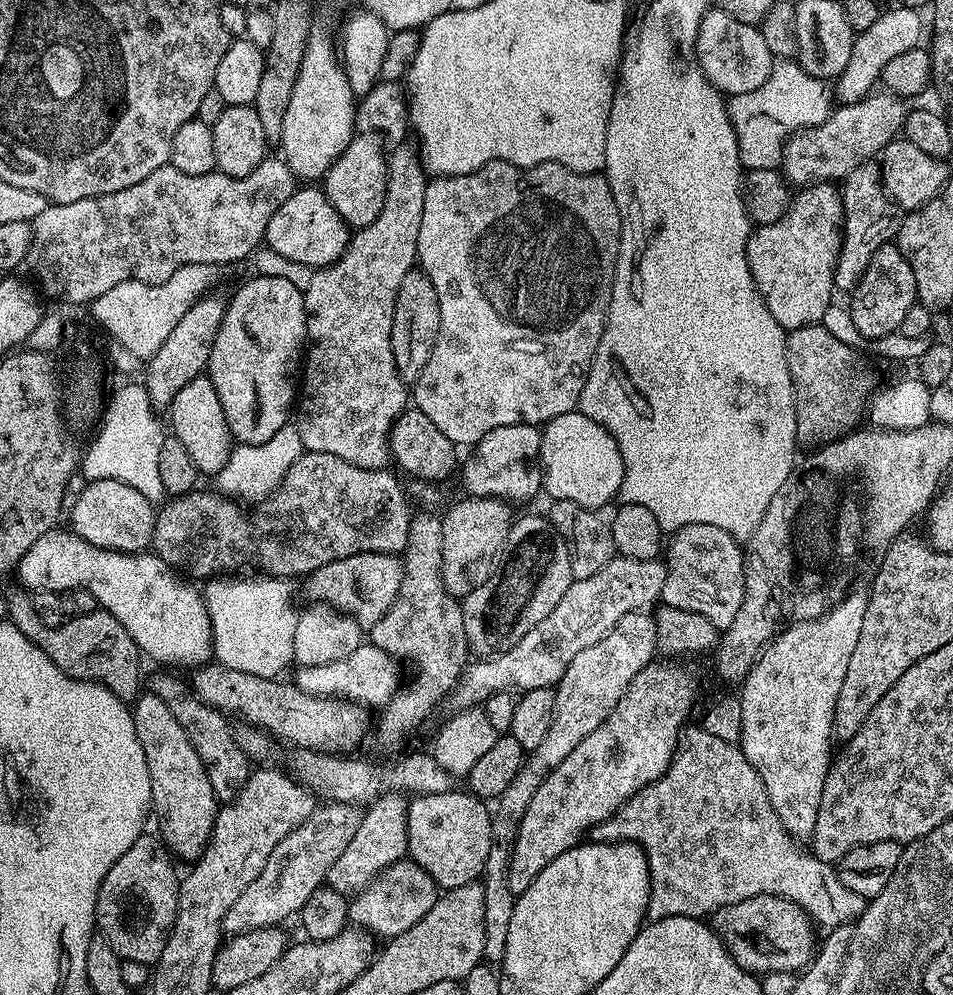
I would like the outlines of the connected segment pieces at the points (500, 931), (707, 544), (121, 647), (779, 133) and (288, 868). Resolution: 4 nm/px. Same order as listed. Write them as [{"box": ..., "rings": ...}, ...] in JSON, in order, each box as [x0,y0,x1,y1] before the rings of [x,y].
[{"box":[482,611,657,966],"rings":[[[647,611],[628,612],[594,646],[586,646],[582,654],[574,657],[574,662],[566,666],[566,674],[562,674],[559,684],[555,685],[556,705],[552,715],[550,730],[546,730],[546,738],[538,742],[538,746],[527,753],[524,767],[506,786],[506,790],[498,797],[497,808],[492,812],[492,838],[493,846],[486,858],[486,866],[482,883],[485,902],[485,950],[483,959],[496,966],[503,961],[506,950],[506,934],[510,930],[510,917],[514,915],[517,893],[510,890],[508,885],[508,867],[512,857],[512,844],[520,829],[522,818],[526,814],[526,806],[530,806],[530,798],[538,790],[545,776],[586,738],[586,734],[594,734],[602,722],[618,706],[622,694],[634,682],[634,678],[648,664],[653,663],[657,655],[656,622]]]},{"box":[660,524,744,630],"rings":[[[687,524],[671,533],[666,544],[666,586],[660,600],[680,610],[690,610],[710,618],[718,630],[732,625],[744,601],[744,552],[726,530],[709,524]]]},{"box":[7,591,142,702],"rings":[[[19,591],[7,593],[8,620],[18,626],[18,630],[22,630],[22,634],[26,634],[26,638],[30,638],[34,646],[42,649],[46,658],[50,658],[50,662],[58,666],[58,670],[76,680],[89,680],[106,686],[119,700],[125,702],[135,701],[136,697],[141,695],[142,653],[134,638],[126,634],[126,626],[122,626],[118,618],[103,610],[97,610],[85,616],[77,614],[51,628],[42,622],[42,618],[38,618],[38,614],[34,614],[31,595],[27,591]]]},{"box":[727,58,834,170],"rings":[[[780,58],[773,63],[770,74],[758,90],[750,90],[746,94],[738,94],[727,101],[730,122],[734,126],[734,134],[738,138],[740,147],[740,163],[745,169],[766,170],[779,169],[784,157],[784,146],[788,139],[796,132],[804,131],[810,127],[817,127],[826,122],[834,109],[834,96],[829,85],[819,80],[814,74],[806,74],[802,66],[795,59]]]},{"box":[222,838,330,936],"rings":[[[282,838],[282,842],[274,846],[274,854],[270,854],[262,874],[238,894],[237,901],[226,912],[222,930],[233,936],[252,929],[275,927],[291,915],[297,915],[306,898],[327,881],[330,865],[322,862],[330,862],[330,858],[304,858],[304,838]]]}]

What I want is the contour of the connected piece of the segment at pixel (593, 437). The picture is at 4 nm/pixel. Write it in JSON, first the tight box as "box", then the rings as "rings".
{"box":[540,410,624,510],"rings":[[[579,410],[558,414],[558,418],[543,425],[540,437],[540,467],[544,474],[543,491],[549,492],[552,500],[569,500],[578,502],[578,506],[586,506],[593,510],[604,510],[611,500],[615,501],[620,494],[624,463],[618,450],[618,442],[598,422],[594,422]]]}

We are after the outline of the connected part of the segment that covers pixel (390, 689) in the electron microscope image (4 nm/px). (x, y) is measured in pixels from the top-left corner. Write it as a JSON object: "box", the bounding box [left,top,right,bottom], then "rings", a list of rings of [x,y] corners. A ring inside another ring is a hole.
{"box":[294,642,401,706],"rings":[[[362,642],[354,654],[338,658],[338,662],[326,662],[322,666],[300,666],[295,670],[294,682],[306,694],[328,696],[342,700],[351,700],[365,706],[383,706],[401,687],[400,672],[396,669],[397,661],[371,642]]]}

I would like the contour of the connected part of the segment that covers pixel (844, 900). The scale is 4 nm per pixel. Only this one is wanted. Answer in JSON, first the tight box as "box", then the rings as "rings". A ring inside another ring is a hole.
{"box":[590,726,866,929],"rings":[[[688,726],[681,731],[680,739],[676,742],[676,753],[672,755],[670,766],[652,784],[647,784],[645,788],[638,790],[631,796],[624,805],[617,810],[610,819],[601,824],[597,824],[591,829],[590,836],[596,842],[611,842],[613,840],[631,840],[634,844],[639,844],[640,848],[648,856],[648,869],[650,870],[650,902],[648,903],[647,919],[649,921],[661,920],[662,918],[674,918],[675,916],[694,916],[697,918],[711,917],[712,913],[720,908],[730,906],[734,902],[746,902],[746,898],[754,898],[762,894],[771,896],[785,896],[795,904],[803,908],[813,921],[821,929],[837,928],[843,924],[851,925],[860,919],[866,907],[865,897],[854,894],[840,881],[840,873],[833,865],[827,864],[819,856],[813,854],[807,847],[799,844],[799,839],[794,838],[793,833],[788,832],[786,826],[782,824],[782,818],[774,810],[770,802],[770,794],[766,794],[766,786],[758,774],[758,770],[746,758],[746,754],[731,740],[714,738],[702,726]]]}

